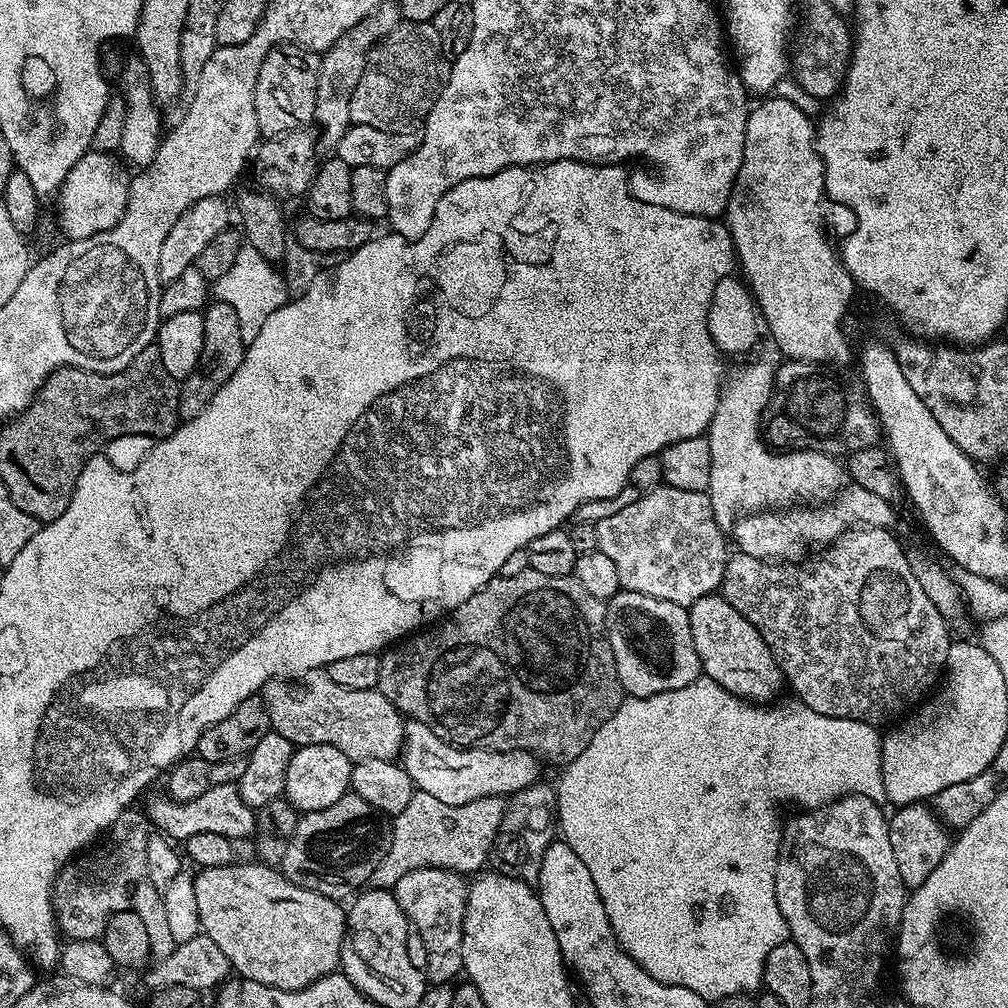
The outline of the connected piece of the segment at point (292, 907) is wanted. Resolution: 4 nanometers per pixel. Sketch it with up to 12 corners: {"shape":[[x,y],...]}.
{"shape":[[279,867],[195,873],[203,935],[237,977],[337,971],[345,909]]}

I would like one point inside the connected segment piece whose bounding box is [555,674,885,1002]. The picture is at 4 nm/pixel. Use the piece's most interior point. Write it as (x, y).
(674, 807)

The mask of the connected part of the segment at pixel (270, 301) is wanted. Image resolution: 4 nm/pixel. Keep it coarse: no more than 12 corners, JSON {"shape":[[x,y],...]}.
{"shape":[[241,247],[214,281],[215,299],[234,306],[242,338],[290,299],[283,271]]}

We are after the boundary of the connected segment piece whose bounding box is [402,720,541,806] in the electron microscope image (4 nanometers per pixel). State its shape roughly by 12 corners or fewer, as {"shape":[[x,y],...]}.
{"shape":[[404,725],[402,763],[450,806],[541,779],[530,752],[458,748]]}

